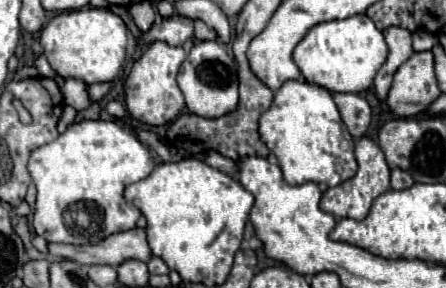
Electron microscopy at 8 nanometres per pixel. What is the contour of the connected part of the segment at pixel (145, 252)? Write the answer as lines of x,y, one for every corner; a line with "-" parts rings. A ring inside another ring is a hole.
138,227
114,233
98,243
86,243
86,245
50,243
48,251
54,257
64,257
80,265
112,265
112,267
118,267
118,263
126,259
148,261
152,257
146,233
144,229

